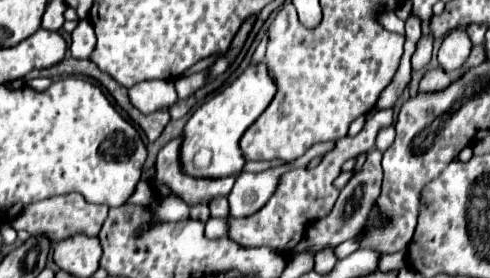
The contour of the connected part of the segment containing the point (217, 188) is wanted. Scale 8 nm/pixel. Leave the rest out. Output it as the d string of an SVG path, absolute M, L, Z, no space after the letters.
M178 136L158 152L154 184L164 182L170 192L182 196L186 204L208 204L214 196L228 196L236 178L194 178L184 174L180 168L180 144L182 138Z

